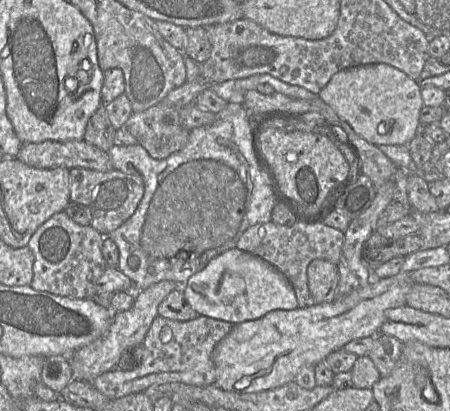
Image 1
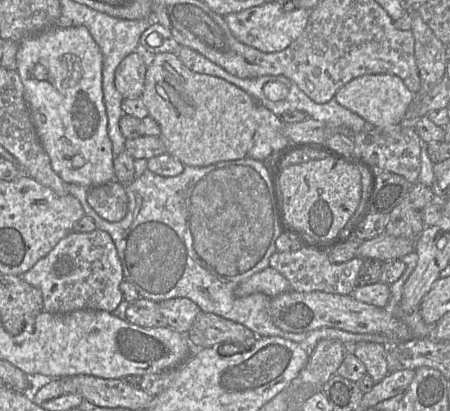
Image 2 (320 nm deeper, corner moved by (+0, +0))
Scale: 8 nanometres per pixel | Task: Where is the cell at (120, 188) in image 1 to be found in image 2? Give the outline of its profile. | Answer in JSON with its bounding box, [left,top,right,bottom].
[86,180,128,222]

